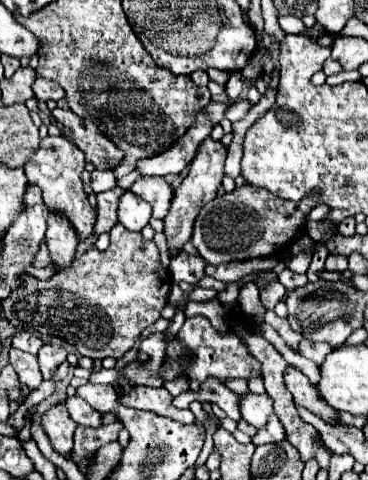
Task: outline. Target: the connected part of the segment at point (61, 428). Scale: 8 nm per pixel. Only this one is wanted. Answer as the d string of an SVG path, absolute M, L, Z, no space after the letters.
M64 401L58 403L58 405L54 405L46 413L42 413L40 415L40 423L46 429L46 433L48 433L50 441L52 441L52 447L60 455L64 455L64 457L70 455L72 445L74 445L74 429L78 425L70 419Z

